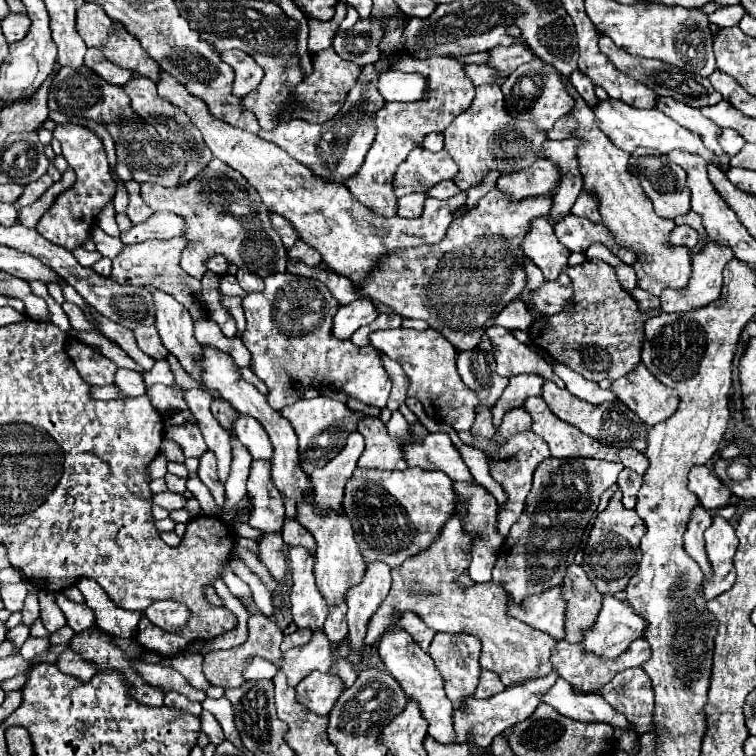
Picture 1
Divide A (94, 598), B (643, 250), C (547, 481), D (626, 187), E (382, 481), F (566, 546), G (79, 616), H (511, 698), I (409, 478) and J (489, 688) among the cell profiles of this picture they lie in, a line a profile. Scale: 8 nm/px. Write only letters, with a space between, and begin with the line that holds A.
A
B D
C F
E I
G
H
J

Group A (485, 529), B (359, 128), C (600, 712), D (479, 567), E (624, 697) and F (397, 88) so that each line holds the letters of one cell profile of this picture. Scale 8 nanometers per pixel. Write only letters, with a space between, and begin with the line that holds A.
A D
B
C
E
F

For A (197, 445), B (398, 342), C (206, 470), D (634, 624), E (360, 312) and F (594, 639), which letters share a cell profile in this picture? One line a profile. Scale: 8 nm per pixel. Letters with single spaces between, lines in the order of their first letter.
A
B
C
D F
E

